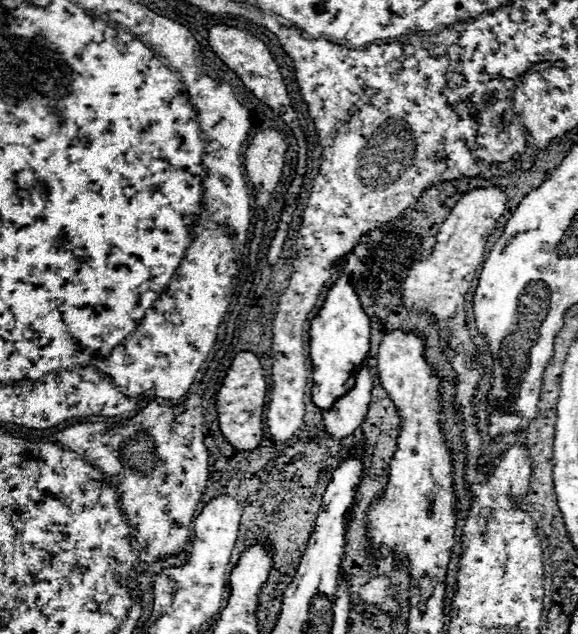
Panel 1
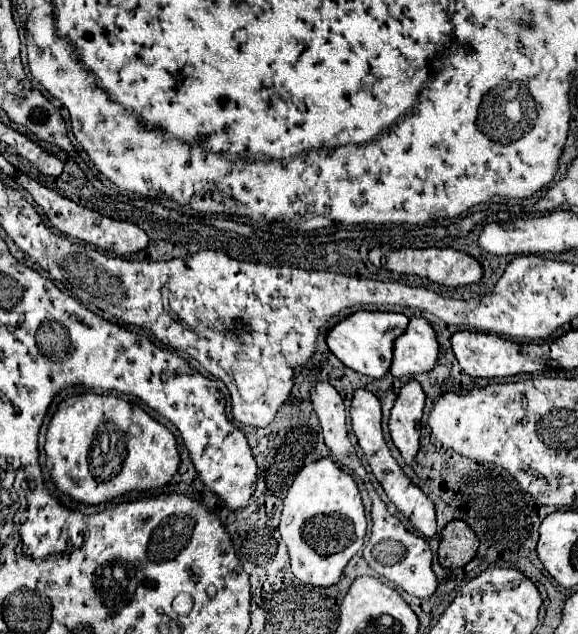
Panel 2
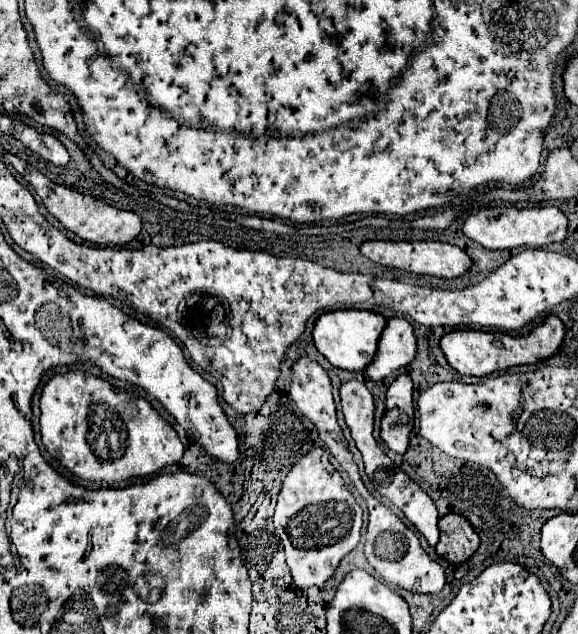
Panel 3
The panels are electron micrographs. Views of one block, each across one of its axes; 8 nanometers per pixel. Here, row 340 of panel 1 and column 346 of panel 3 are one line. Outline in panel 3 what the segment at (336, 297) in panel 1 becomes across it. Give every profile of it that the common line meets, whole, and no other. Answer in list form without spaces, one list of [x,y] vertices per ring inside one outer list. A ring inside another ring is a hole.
[[[334,310],[334,312],[324,312],[318,316],[314,330],[312,330],[312,338],[314,338],[314,346],[318,348],[320,354],[324,354],[324,358],[342,370],[364,370],[378,348],[378,340],[380,334],[386,326],[386,318],[376,314],[376,312],[368,312],[368,310]]]

